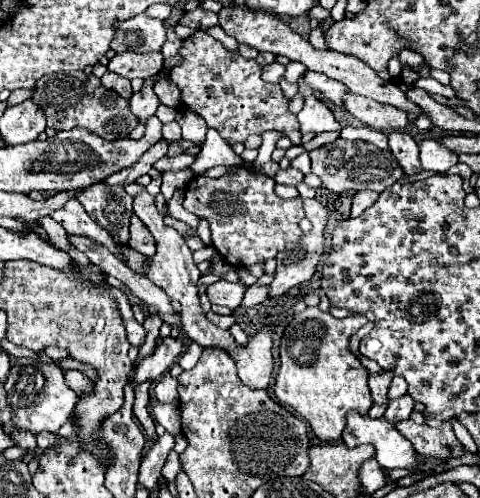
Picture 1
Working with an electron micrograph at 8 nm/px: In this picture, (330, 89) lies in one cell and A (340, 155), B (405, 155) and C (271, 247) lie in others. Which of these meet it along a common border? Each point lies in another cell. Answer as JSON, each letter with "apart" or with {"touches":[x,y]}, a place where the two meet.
{"A":"apart","B":"apart","C":"apart"}

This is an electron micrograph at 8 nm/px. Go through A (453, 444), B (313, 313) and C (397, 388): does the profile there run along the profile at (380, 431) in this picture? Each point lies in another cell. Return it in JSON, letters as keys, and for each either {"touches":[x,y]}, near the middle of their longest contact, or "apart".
{"A":{"touches":[408,439]},"B":{"touches":[346,420]},"C":"apart"}

